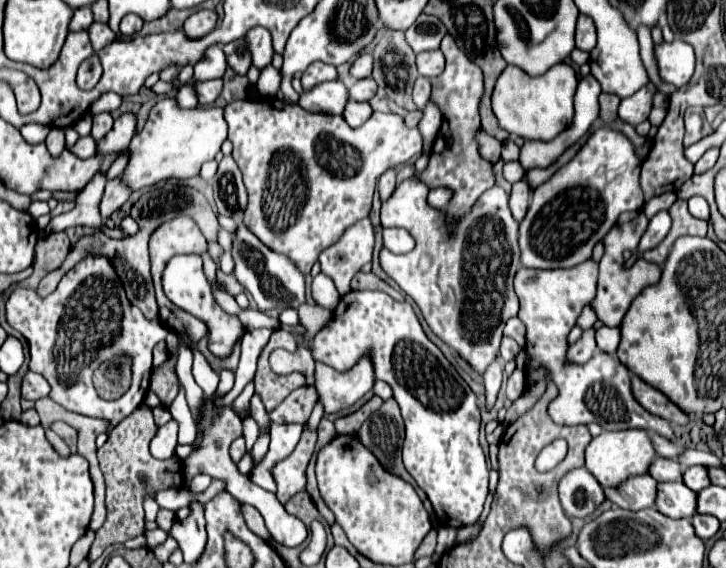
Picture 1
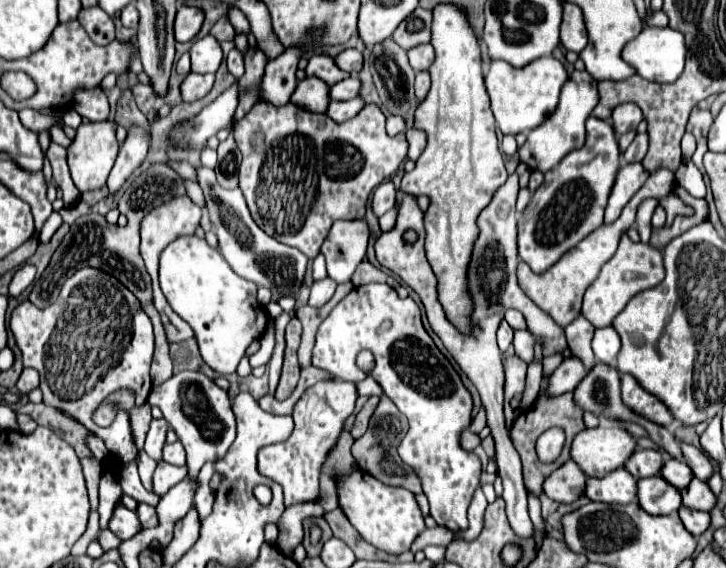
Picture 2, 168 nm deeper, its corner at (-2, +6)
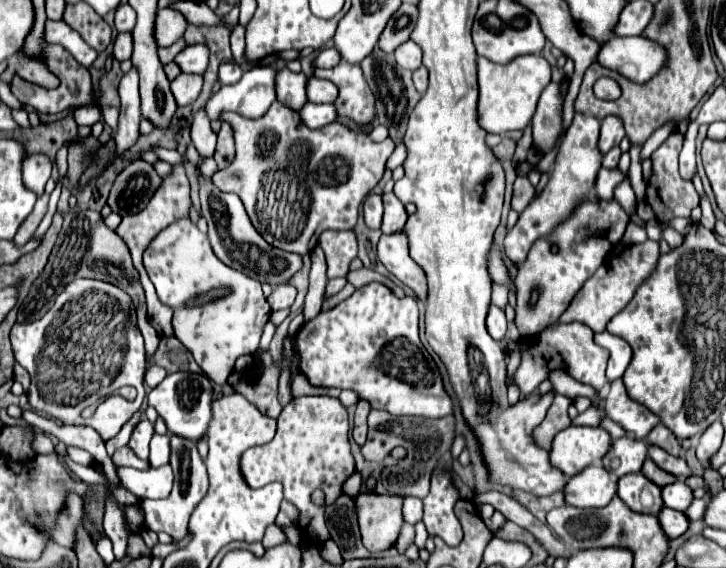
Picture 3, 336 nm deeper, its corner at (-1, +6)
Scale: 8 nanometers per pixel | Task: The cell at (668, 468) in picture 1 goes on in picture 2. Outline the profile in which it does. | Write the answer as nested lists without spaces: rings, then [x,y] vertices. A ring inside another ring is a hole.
[[[637,449],[631,459],[625,463],[625,467],[629,469],[629,473],[635,477],[635,479],[641,479],[641,477],[653,477],[653,475],[659,475],[661,473],[661,467],[663,467],[663,457],[659,451],[655,449]]]

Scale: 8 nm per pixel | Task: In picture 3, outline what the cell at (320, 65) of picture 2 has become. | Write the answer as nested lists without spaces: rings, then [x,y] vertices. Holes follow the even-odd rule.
[[[338,63],[332,69],[316,69],[316,77],[332,81],[344,93],[344,105],[334,105],[338,119],[352,121],[356,127],[368,127],[374,121],[374,95],[358,65]]]

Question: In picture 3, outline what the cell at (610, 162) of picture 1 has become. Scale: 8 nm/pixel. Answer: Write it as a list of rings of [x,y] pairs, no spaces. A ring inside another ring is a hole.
[[[574,113],[572,125],[568,127],[564,141],[560,145],[556,163],[554,163],[554,171],[550,175],[548,185],[544,187],[544,191],[520,213],[518,223],[508,231],[506,239],[504,239],[504,253],[512,263],[522,263],[532,247],[532,243],[540,237],[546,237],[556,223],[562,223],[572,209],[588,199],[590,195],[594,195],[594,181],[596,181],[596,173],[602,165],[602,153],[598,151],[598,131],[600,131],[600,121],[592,115],[580,115]]]

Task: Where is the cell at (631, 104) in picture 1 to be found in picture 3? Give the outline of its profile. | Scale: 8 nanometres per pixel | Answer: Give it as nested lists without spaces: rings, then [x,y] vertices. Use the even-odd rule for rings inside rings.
[[[606,117],[602,121],[602,127],[600,127],[600,139],[598,139],[600,153],[608,153],[624,137],[626,137],[626,131],[622,127],[622,121],[618,117]]]

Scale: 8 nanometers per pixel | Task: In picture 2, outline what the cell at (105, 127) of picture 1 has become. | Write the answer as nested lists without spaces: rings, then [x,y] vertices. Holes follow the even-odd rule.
[[[87,89],[87,91],[77,91],[75,95],[75,111],[81,117],[87,117],[89,121],[105,121],[109,117],[109,103],[105,93],[97,89]]]

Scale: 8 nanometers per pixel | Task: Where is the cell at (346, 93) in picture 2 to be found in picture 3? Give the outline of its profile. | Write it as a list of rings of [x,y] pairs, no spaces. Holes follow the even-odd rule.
[[[314,75],[308,77],[308,101],[312,103],[332,103],[338,95],[336,85],[332,85],[330,81],[318,79]]]

